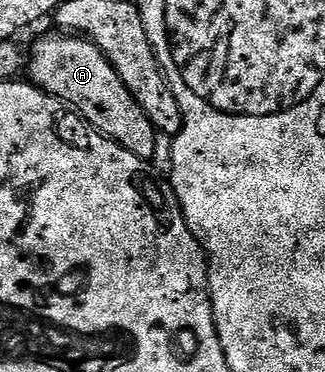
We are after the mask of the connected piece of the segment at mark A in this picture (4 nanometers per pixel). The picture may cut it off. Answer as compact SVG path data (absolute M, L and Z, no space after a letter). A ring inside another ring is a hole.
M54 31L51 37L42 37L28 53L29 80L44 93L70 105L82 113L84 120L102 136L132 151L140 160L149 162L160 140L153 123L144 115L136 99L124 87L118 72L109 59L95 47L94 42L82 35L63 35Z

